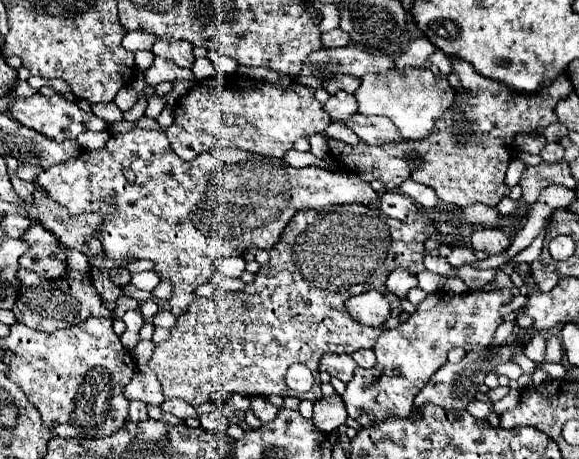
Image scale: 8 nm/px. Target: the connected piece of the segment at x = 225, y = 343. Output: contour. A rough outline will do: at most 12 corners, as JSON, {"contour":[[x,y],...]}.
{"contour":[[295,213],[253,285],[197,297],[149,367],[165,399],[287,397],[373,347],[349,293],[423,271],[431,223]]}

